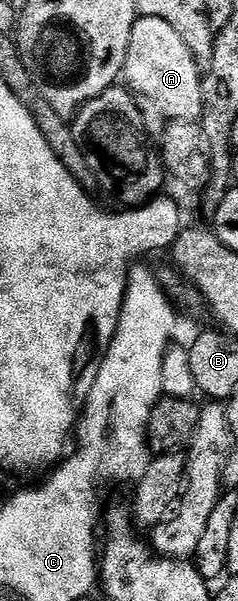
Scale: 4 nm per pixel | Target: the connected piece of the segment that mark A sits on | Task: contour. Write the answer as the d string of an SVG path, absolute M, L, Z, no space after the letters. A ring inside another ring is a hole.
M141 16L131 30L131 42L127 46L127 62L123 80L137 96L151 98L159 110L163 110L166 121L200 121L203 110L201 97L202 69L187 50L183 38L163 22L163 18Z

